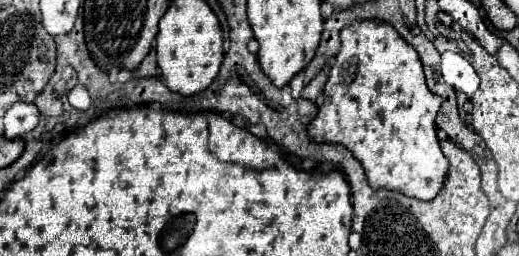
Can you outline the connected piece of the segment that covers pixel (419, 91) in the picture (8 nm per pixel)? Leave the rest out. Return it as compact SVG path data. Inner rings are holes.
M355 20L339 34L341 46L329 70L323 90L323 104L311 120L309 134L315 142L343 144L361 162L367 180L373 188L401 190L419 200L431 200L447 176L449 162L439 148L435 116L441 106L441 96L433 94L423 76L423 66L413 46L409 46L393 26L379 20Z

